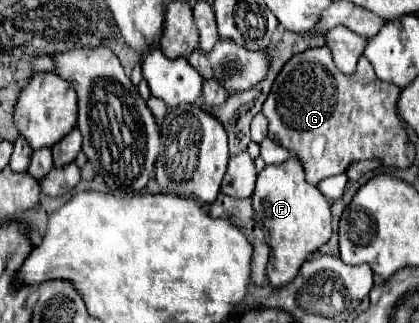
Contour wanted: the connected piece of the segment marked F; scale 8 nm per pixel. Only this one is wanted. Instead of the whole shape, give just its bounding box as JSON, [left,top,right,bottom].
[252,154,332,288]

